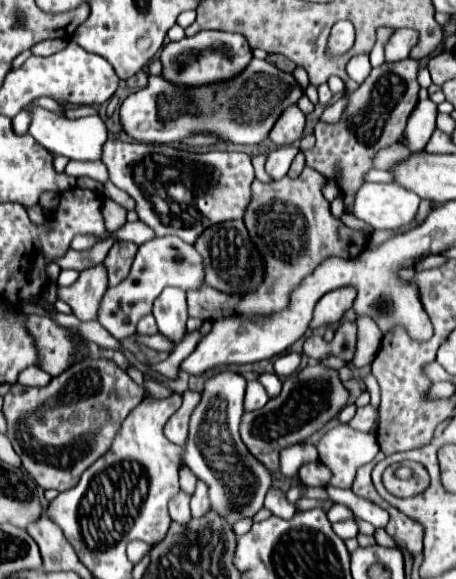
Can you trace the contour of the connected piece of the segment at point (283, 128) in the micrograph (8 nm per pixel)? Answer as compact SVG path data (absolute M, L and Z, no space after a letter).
M295 107L295 109L287 109L287 113L279 117L269 137L275 145L283 147L283 145L291 145L299 141L303 137L303 129L305 129L305 115L299 111L299 107Z

